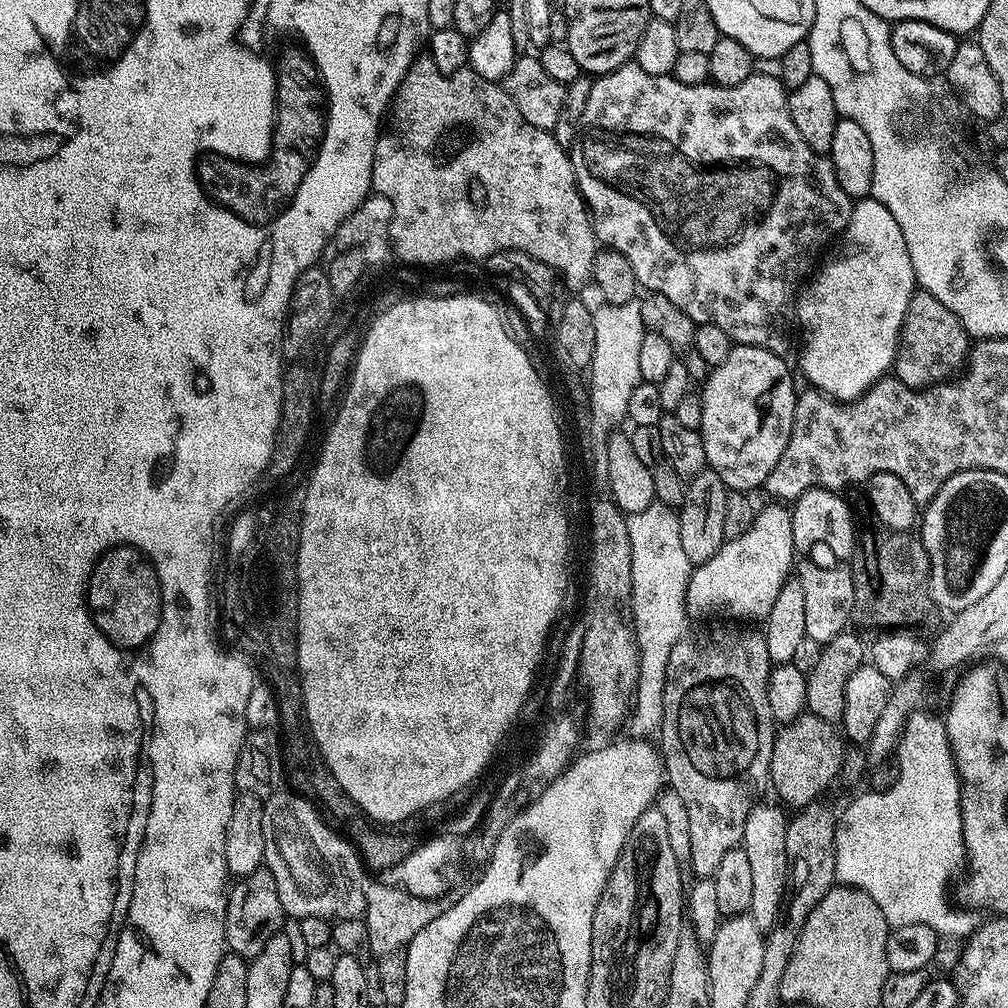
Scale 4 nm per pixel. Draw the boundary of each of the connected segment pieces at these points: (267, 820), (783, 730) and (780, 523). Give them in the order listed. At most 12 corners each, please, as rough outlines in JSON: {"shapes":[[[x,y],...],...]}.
{"shapes":[[[291,790],[264,800],[289,917],[363,917],[360,854]],[[805,714],[776,734],[768,771],[792,810],[837,783],[845,737]],[[791,511],[693,567],[689,617],[763,621],[796,555]]]}

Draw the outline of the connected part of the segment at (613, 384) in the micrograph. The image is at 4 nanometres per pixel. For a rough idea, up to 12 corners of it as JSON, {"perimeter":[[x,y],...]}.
{"perimeter":[[640,300],[593,311],[591,431],[607,437],[641,384]]}

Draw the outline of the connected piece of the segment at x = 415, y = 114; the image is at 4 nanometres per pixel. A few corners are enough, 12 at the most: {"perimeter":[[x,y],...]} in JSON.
{"perimeter":[[417,55],[372,186],[408,260],[598,251],[569,149]]}

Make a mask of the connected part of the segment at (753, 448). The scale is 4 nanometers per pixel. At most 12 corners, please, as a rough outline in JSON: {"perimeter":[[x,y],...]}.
{"perimeter":[[736,344],[699,393],[708,468],[767,485],[794,422],[785,357]]}

